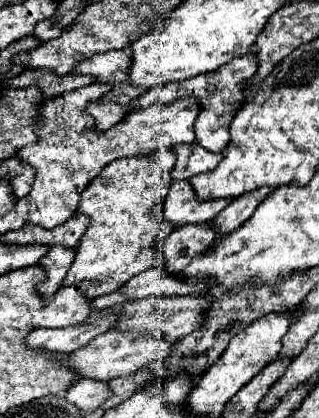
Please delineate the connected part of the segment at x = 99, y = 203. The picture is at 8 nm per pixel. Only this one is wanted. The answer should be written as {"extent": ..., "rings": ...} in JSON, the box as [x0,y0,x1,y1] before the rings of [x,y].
{"extent":[63,150,173,298],"rings":[[[161,150],[157,162],[149,160],[149,156],[121,158],[111,162],[93,182],[89,182],[81,194],[77,214],[89,216],[91,222],[75,248],[75,260],[63,280],[63,286],[89,280],[93,286],[85,290],[85,296],[95,298],[119,290],[129,278],[143,270],[159,266],[155,244],[167,238],[173,228],[169,222],[155,220],[149,210],[167,196],[173,164],[173,150]]]}

